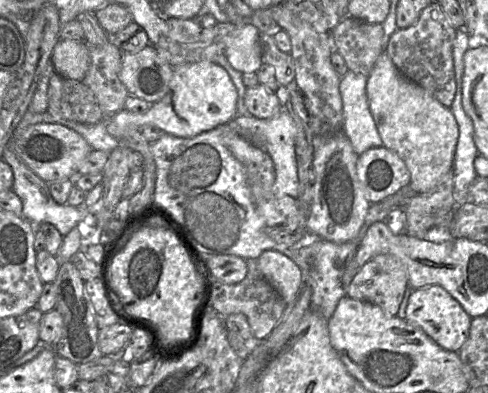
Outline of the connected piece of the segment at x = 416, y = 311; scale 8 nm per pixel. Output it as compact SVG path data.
M439 285L424 286L412 290L405 319L421 328L431 339L445 350L458 352L467 340L472 318L444 288Z

